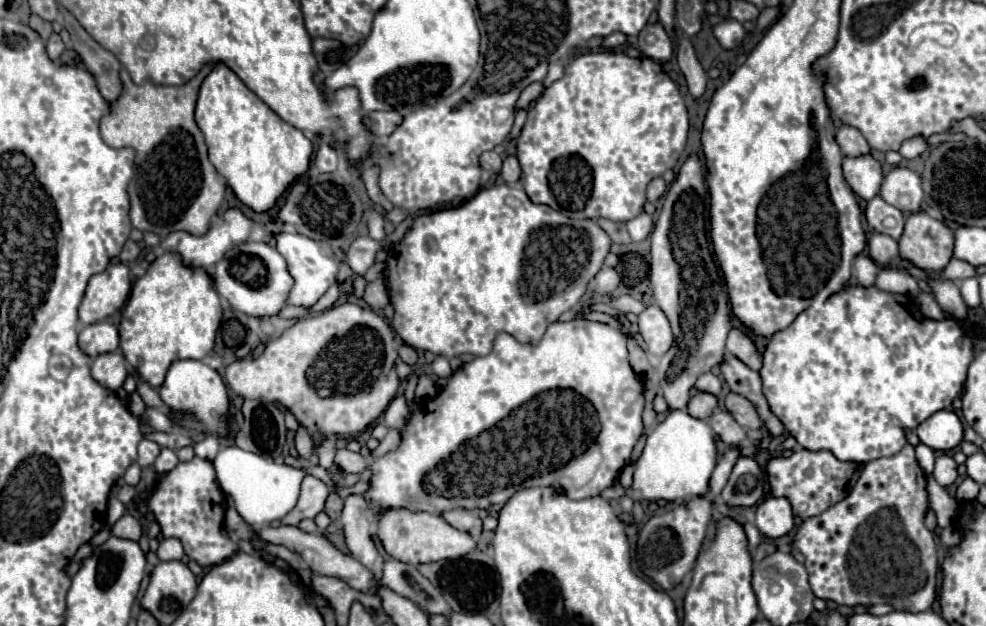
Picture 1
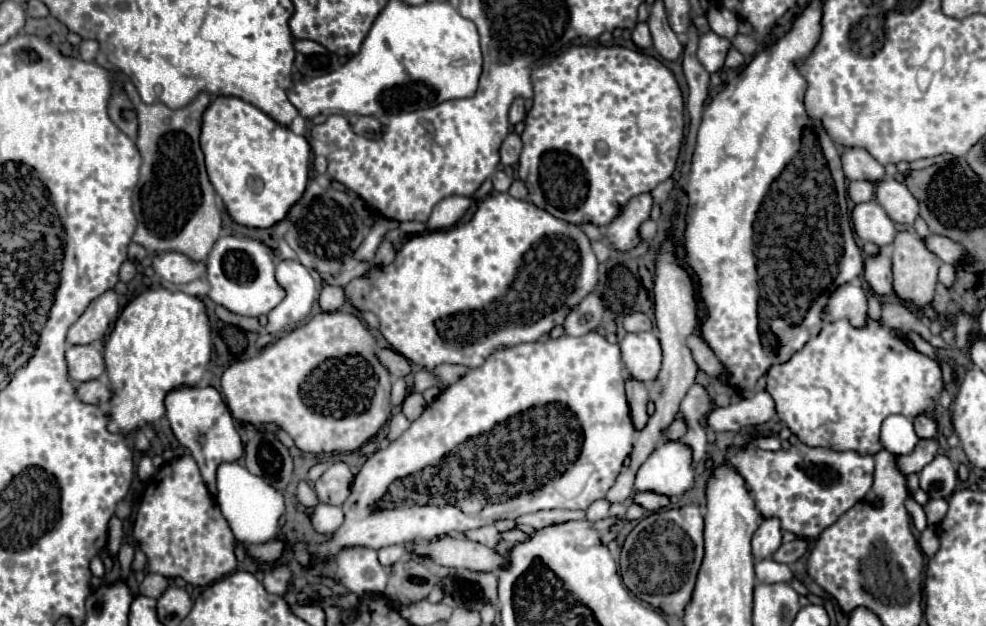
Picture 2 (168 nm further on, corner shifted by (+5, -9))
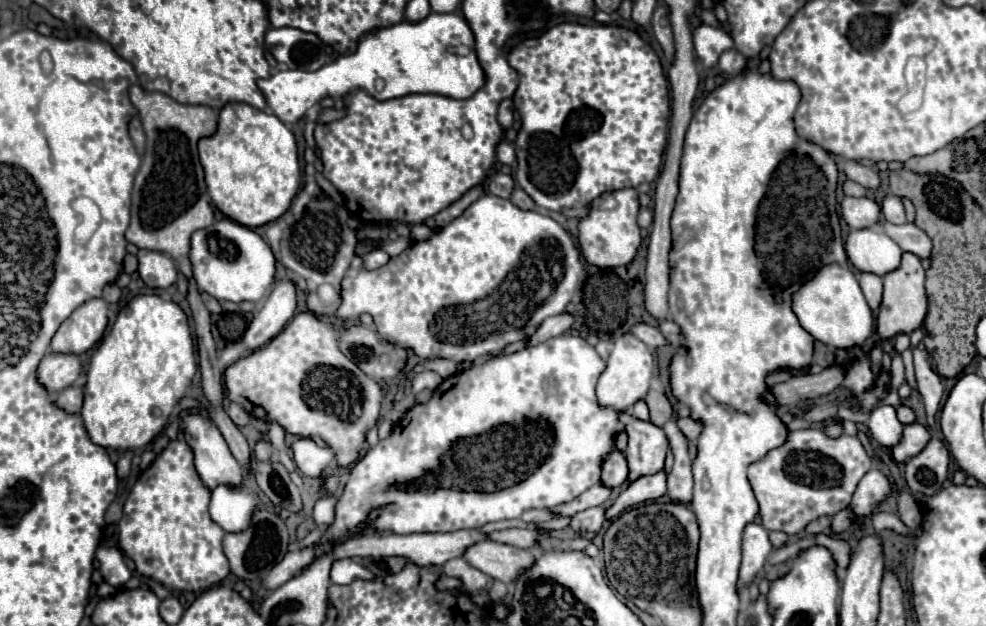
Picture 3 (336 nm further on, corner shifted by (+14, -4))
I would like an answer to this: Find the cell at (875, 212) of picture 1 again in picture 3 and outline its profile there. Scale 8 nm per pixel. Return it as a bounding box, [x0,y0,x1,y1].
[842,198,880,230]

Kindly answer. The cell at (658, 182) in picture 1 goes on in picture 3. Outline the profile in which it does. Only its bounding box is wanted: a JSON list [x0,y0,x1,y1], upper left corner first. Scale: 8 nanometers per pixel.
[578,188,642,268]

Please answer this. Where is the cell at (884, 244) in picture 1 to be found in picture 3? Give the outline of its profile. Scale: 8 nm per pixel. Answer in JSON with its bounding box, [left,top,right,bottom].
[858,272,882,310]

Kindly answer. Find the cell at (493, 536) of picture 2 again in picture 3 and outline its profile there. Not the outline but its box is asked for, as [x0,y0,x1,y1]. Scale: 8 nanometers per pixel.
[486,526,538,548]

